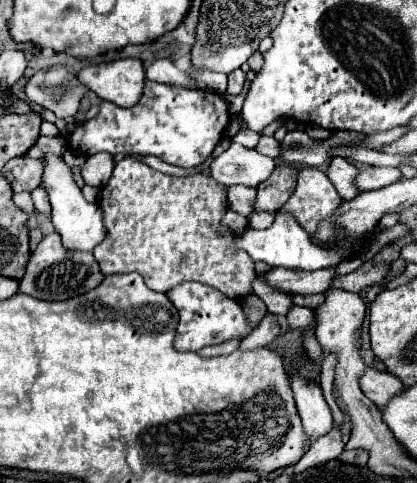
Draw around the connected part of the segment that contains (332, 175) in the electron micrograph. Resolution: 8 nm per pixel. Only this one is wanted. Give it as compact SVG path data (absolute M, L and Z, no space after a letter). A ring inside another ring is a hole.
M333 157L329 161L329 167L325 171L325 175L329 177L329 181L337 187L337 193L341 195L341 199L349 201L353 199L359 191L355 189L355 177L357 177L357 169L347 163L347 159L343 157Z

